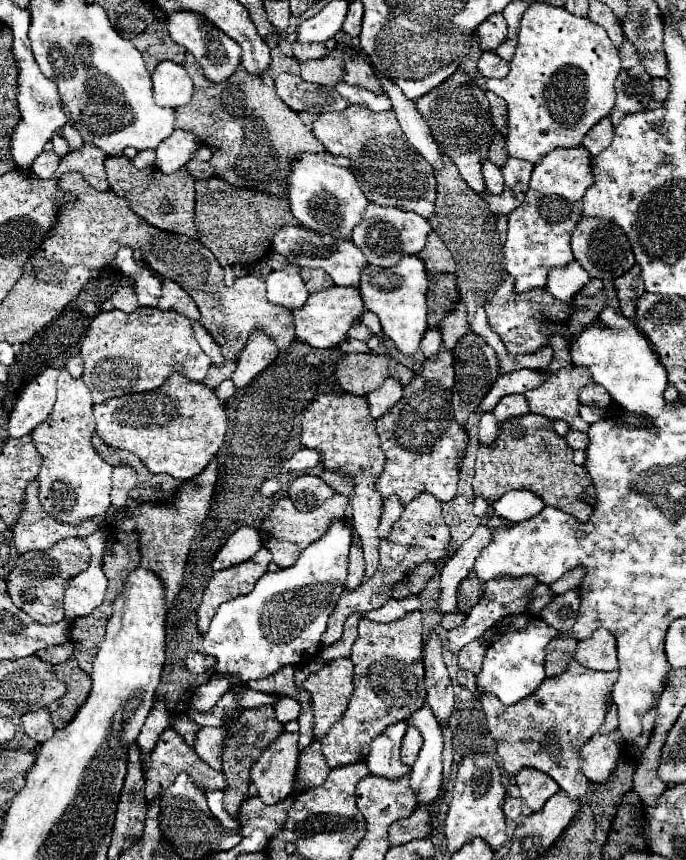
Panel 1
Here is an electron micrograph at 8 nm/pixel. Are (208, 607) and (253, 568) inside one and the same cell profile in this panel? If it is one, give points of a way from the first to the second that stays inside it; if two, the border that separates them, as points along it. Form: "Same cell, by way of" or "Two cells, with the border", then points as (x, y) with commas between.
Same cell, by way of (235, 585)

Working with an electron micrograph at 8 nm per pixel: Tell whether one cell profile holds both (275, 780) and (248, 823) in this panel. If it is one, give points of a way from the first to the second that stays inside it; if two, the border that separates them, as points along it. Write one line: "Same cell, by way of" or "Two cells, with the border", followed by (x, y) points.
Two cells, with the border (258, 796), (265, 804), (275, 805), (276, 803), (283, 801), (284, 799), (286, 799), (286, 797), (289, 797), (291, 794), (293, 794)

